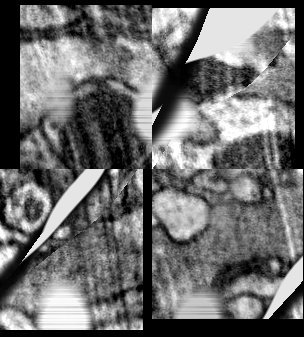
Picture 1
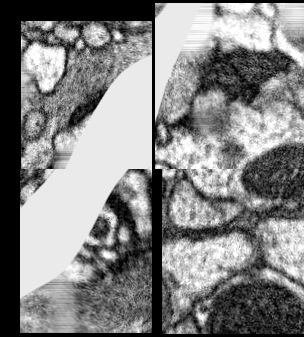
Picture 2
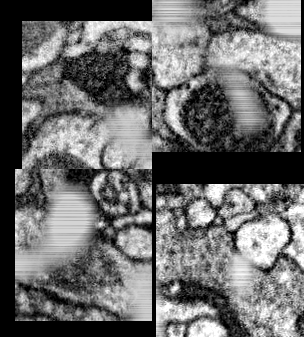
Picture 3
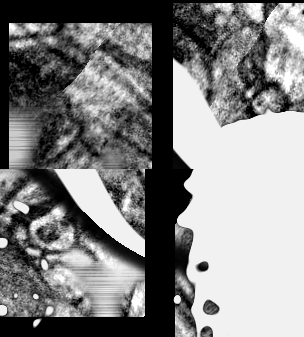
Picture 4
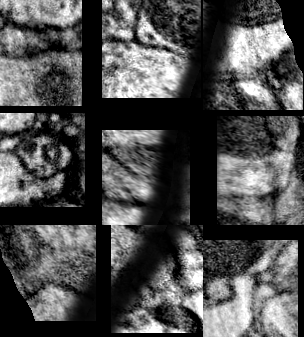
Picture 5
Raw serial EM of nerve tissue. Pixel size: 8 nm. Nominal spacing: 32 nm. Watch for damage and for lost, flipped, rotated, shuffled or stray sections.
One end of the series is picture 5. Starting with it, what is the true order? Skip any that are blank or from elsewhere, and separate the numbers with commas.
5, 3, 1, 4, 2

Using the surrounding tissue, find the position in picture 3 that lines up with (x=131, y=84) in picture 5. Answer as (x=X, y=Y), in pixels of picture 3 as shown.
(x=22, y=236)

